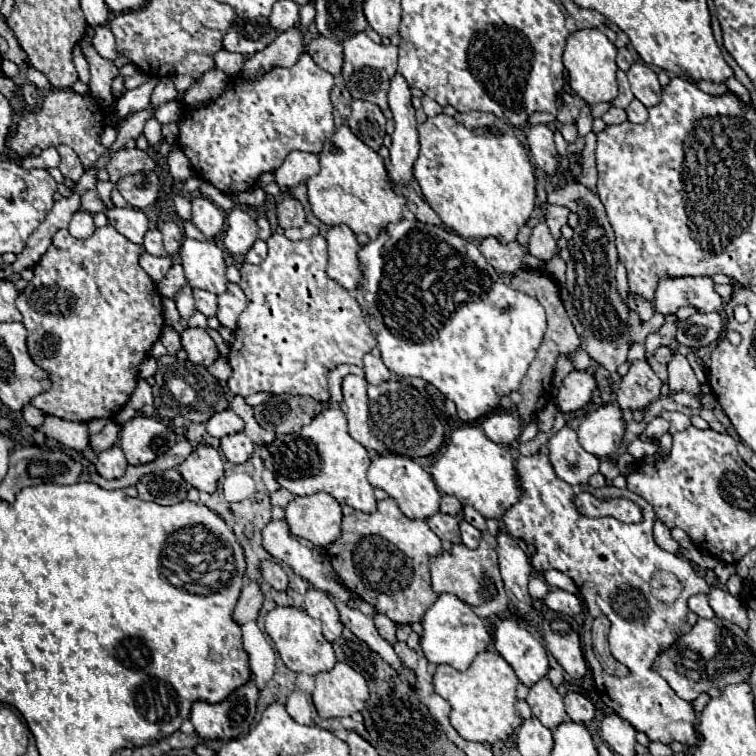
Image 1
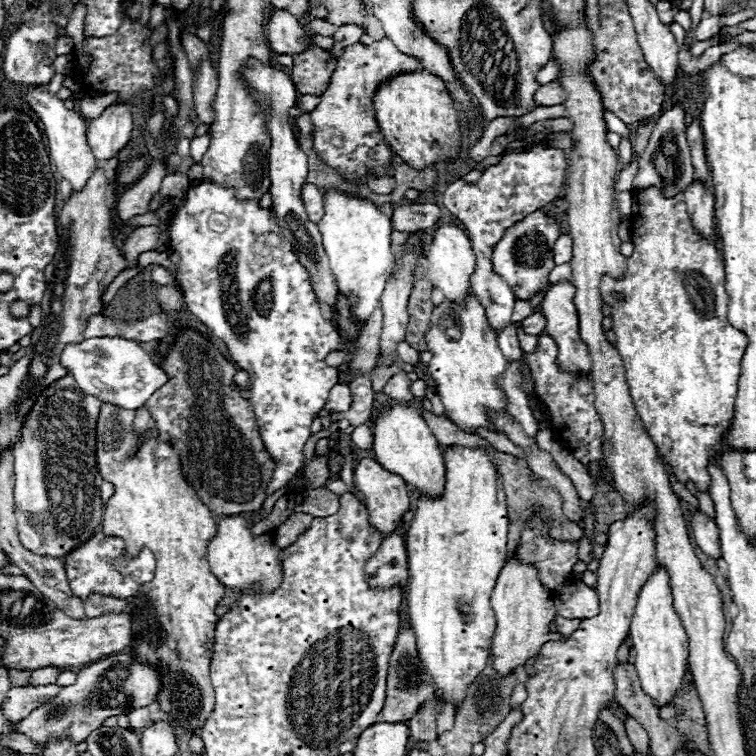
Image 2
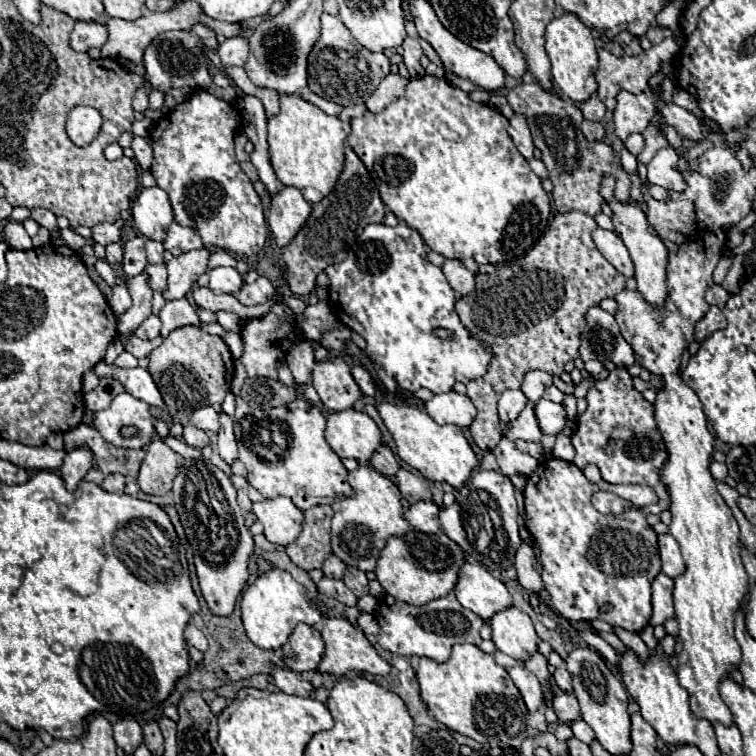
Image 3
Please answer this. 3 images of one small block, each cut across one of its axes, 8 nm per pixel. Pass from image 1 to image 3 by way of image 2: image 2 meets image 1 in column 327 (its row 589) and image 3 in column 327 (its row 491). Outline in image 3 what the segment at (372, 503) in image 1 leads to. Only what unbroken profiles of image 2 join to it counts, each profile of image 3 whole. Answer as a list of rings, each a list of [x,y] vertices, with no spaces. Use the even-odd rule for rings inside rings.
[[[298,398],[286,406],[272,408],[272,410],[254,410],[244,400],[236,400],[236,414],[234,414],[234,434],[238,442],[238,458],[244,462],[248,470],[248,482],[264,496],[288,496],[300,510],[308,510],[316,504],[330,502],[336,496],[352,496],[352,488],[346,480],[348,470],[344,468],[342,460],[324,440],[326,418],[324,414],[312,406],[308,410],[308,402]]]

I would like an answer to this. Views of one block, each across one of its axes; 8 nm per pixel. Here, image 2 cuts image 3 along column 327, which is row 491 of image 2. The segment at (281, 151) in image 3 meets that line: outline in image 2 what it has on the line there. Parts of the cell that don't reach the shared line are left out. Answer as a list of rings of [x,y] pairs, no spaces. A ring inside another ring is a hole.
[[[104,402],[96,422],[96,462],[104,482],[114,484],[114,494],[106,502],[104,516],[102,516],[102,532],[106,536],[120,536],[126,542],[126,550],[130,554],[138,554],[140,548],[148,548],[156,558],[156,576],[150,584],[144,584],[136,598],[130,600],[132,608],[132,630],[134,630],[134,654],[140,660],[150,660],[152,664],[168,664],[164,674],[164,686],[158,696],[158,702],[164,712],[170,714],[178,728],[196,730],[200,734],[204,720],[210,716],[214,708],[214,688],[210,684],[210,658],[212,658],[212,644],[214,644],[214,628],[218,616],[214,608],[218,600],[224,596],[224,586],[220,580],[210,572],[208,566],[208,550],[206,542],[216,534],[216,520],[210,508],[196,496],[196,490],[190,482],[182,476],[180,456],[172,444],[162,442],[152,430],[146,430],[146,440],[138,446],[136,454],[134,446],[138,444],[140,436],[134,434],[132,420],[136,412],[124,410],[114,404]]]

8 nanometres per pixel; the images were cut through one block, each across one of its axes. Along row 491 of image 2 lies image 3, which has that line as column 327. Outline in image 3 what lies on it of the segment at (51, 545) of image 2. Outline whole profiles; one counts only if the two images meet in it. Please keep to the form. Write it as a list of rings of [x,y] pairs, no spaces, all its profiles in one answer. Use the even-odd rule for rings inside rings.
[[[322,14],[322,34],[308,54],[308,88],[320,98],[332,100],[340,106],[364,104],[378,84],[390,72],[390,62],[384,54],[374,54],[360,46],[342,20]]]

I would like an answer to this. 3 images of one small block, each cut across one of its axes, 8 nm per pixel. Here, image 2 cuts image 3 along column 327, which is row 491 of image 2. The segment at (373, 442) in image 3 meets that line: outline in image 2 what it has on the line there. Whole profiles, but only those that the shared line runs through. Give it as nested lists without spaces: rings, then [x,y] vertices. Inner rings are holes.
[[[408,404],[382,406],[374,418],[374,454],[392,474],[402,476],[410,486],[432,496],[444,490],[444,458],[438,440],[432,436],[424,418]]]

